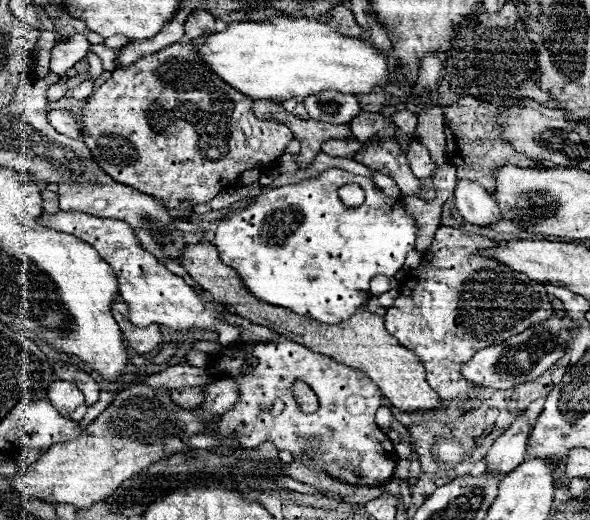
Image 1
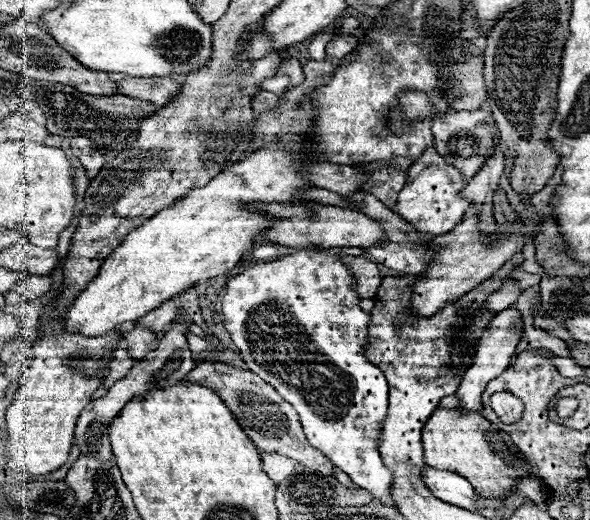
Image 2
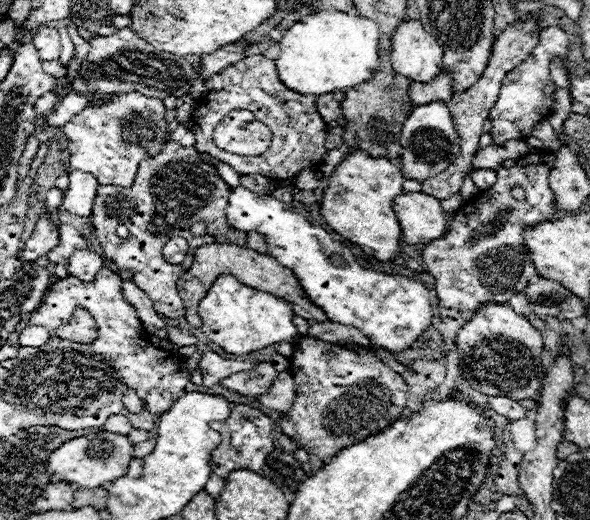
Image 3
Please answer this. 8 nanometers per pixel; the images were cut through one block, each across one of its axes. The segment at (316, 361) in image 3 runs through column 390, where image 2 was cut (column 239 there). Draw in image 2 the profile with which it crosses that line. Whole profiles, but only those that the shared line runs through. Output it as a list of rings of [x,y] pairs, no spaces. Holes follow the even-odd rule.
[[[202,362],[194,370],[188,372],[186,380],[188,382],[192,380],[196,384],[212,388],[224,400],[224,404],[232,410],[232,414],[236,416],[242,430],[250,436],[250,440],[260,450],[284,454],[320,474],[330,474],[330,476],[334,474],[334,470],[332,470],[334,464],[328,458],[324,458],[324,454],[320,454],[320,450],[312,448],[308,444],[308,440],[304,438],[296,410],[292,410],[292,406],[288,406],[288,402],[284,402],[284,398],[280,398],[280,394],[276,394],[276,390],[272,390],[272,386],[268,386],[262,378],[258,378],[250,370],[238,370],[224,362],[214,362],[214,364]]]

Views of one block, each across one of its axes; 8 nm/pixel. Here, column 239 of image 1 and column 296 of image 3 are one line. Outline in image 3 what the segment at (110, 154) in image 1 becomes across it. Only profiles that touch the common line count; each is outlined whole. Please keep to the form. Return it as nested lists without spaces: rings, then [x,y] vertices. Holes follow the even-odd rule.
[[[262,54],[248,56],[242,62],[236,62],[234,66],[222,70],[220,78],[224,82],[224,90],[204,94],[204,98],[198,102],[198,108],[194,110],[194,114],[190,118],[190,130],[196,138],[196,148],[200,152],[210,154],[214,160],[232,166],[240,176],[262,174],[272,180],[296,178],[302,170],[316,168],[322,162],[322,158],[326,156],[324,140],[328,134],[328,126],[316,110],[316,96],[306,96],[306,94],[288,90],[280,82],[274,60],[270,60]],[[232,110],[250,110],[250,112],[254,112],[254,116],[258,120],[262,120],[272,130],[272,142],[270,142],[270,148],[266,150],[266,154],[236,156],[236,154],[220,150],[214,144],[214,140],[212,140],[214,128]]]

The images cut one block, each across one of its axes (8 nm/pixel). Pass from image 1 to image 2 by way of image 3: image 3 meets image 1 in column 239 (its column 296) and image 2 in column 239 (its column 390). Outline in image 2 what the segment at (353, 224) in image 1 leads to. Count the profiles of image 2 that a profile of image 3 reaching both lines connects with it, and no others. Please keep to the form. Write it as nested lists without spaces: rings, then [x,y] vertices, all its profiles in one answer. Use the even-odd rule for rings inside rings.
[[[300,250],[244,270],[222,292],[222,324],[250,370],[274,386],[296,408],[308,442],[346,472],[356,486],[388,504],[392,502],[392,472],[382,464],[378,454],[378,436],[388,412],[388,384],[382,370],[364,356],[372,318],[360,310],[360,298],[350,288],[354,280],[338,258],[338,254],[322,250]]]

